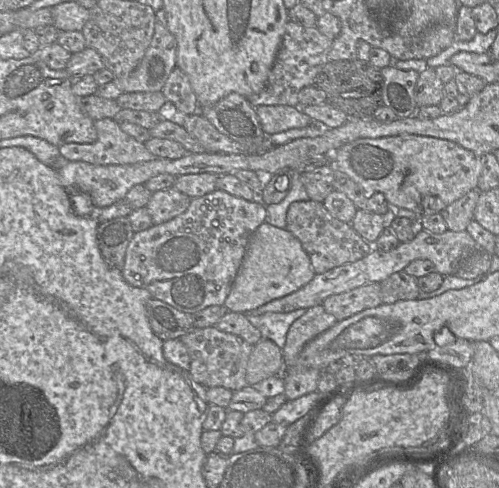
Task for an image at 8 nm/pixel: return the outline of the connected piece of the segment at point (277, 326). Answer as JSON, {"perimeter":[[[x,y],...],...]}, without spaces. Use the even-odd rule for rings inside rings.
{"perimeter":[[[296,309],[288,313],[267,312],[262,315],[247,316],[250,323],[261,332],[263,339],[272,340],[280,349],[286,343],[286,335],[291,324],[307,309]]]}

